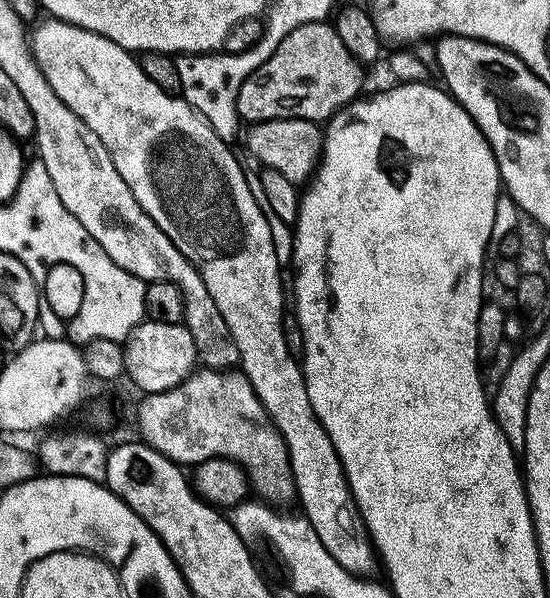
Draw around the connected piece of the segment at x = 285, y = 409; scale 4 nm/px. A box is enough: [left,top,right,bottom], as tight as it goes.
[31,19,375,575]

